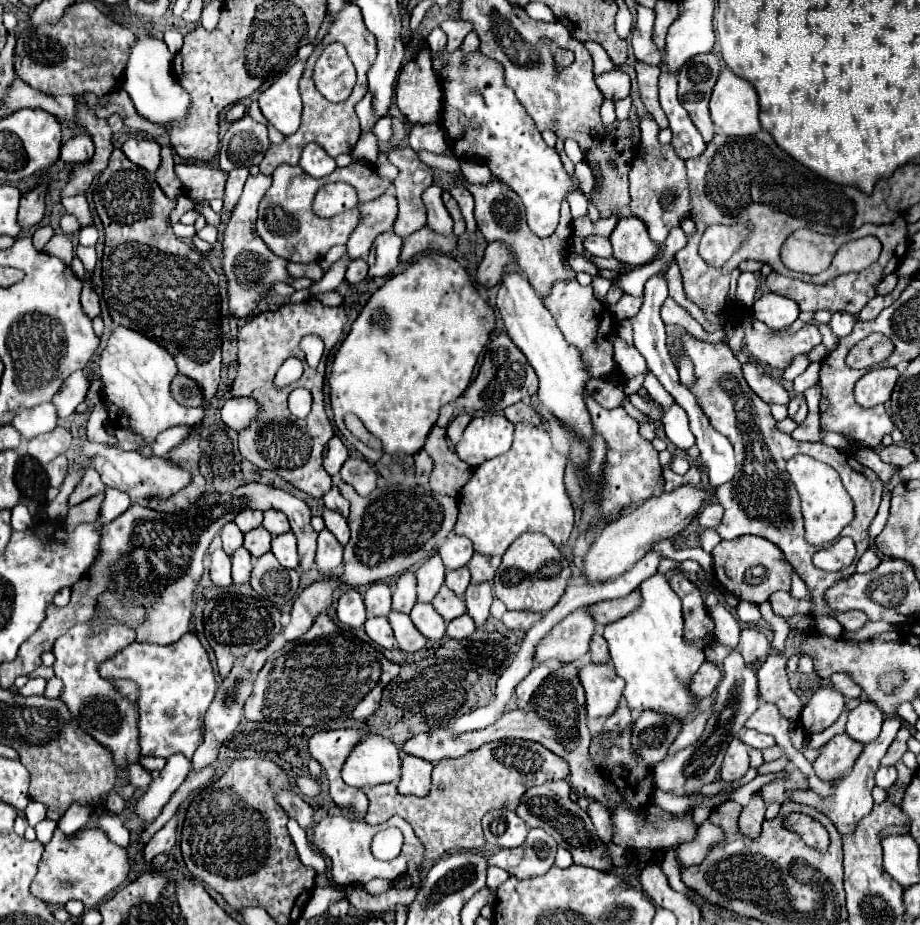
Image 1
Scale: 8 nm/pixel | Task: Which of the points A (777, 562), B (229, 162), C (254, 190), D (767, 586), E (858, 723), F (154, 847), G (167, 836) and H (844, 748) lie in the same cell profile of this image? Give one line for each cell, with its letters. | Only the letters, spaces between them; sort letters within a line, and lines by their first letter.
A D
B
C
E
F G
H

